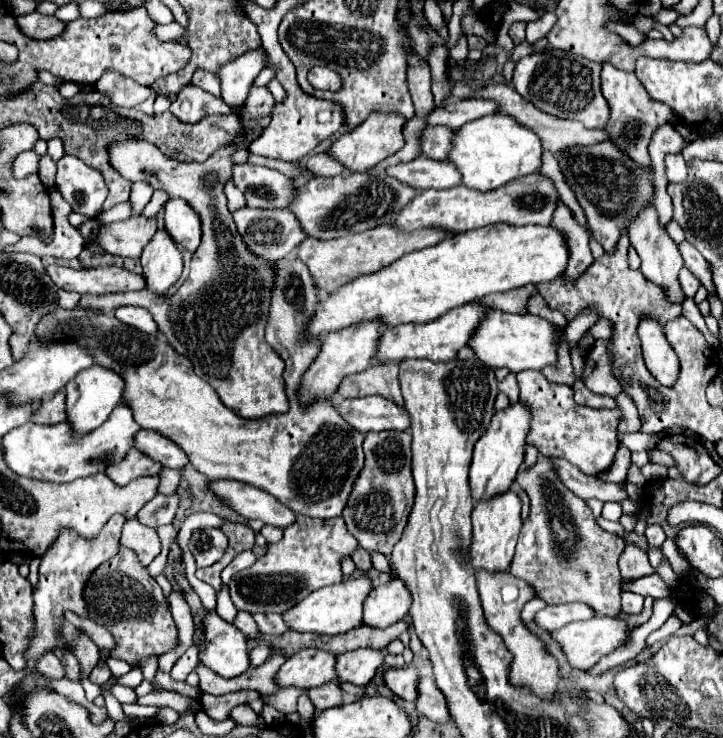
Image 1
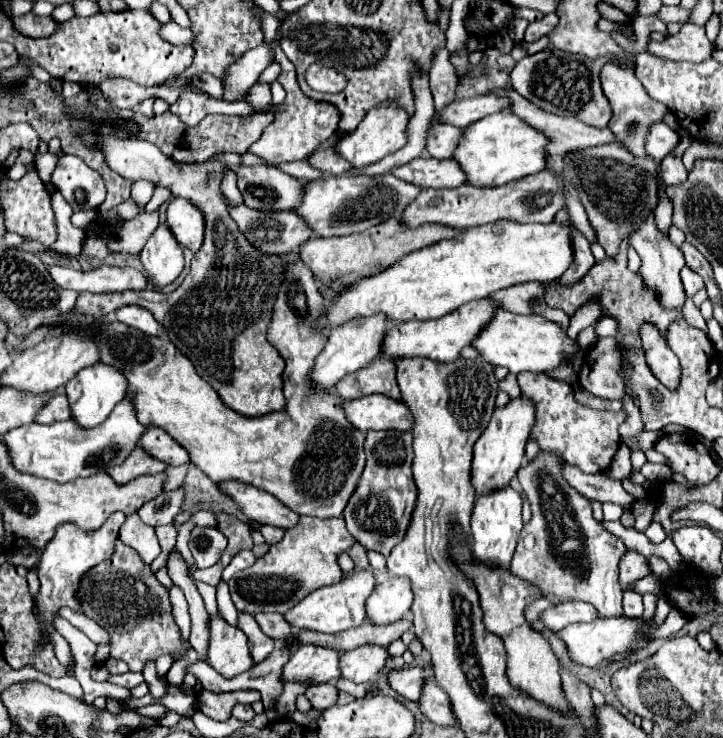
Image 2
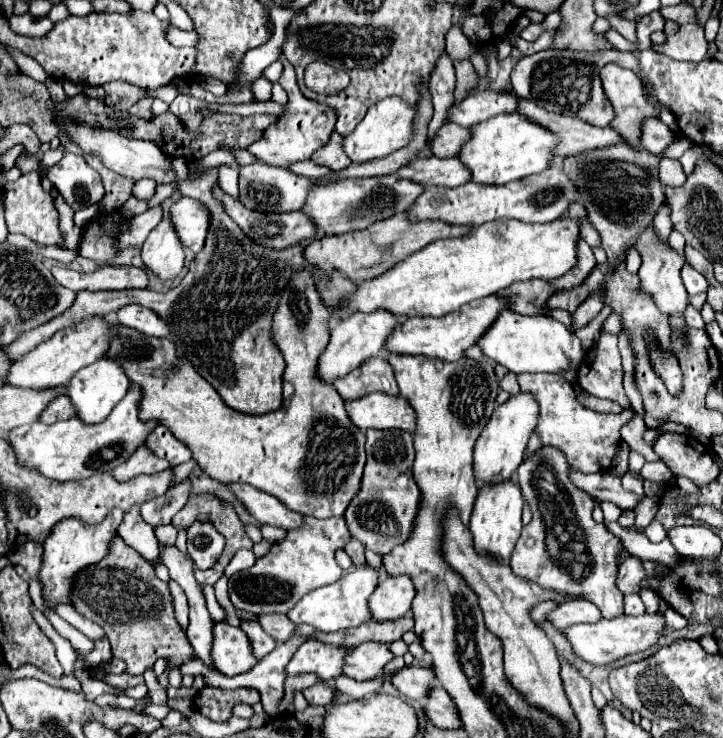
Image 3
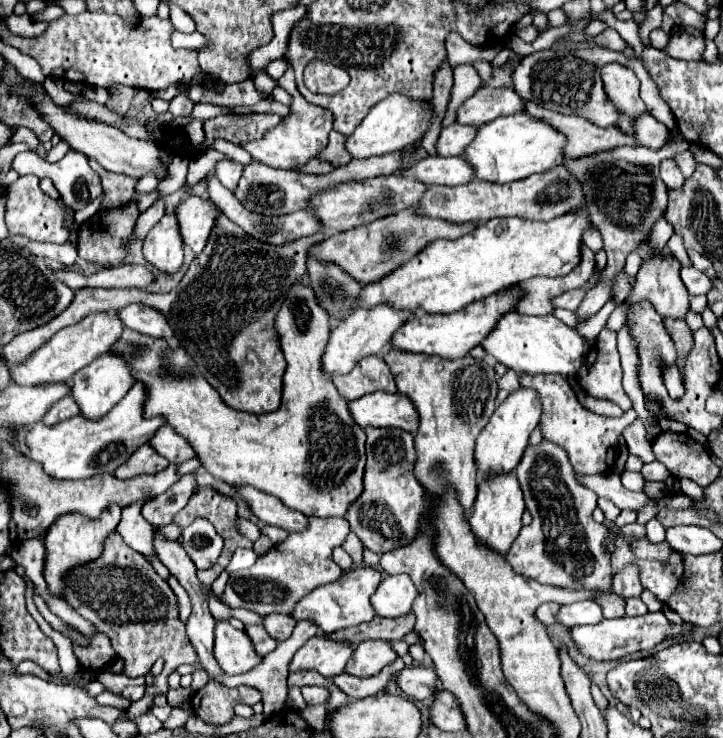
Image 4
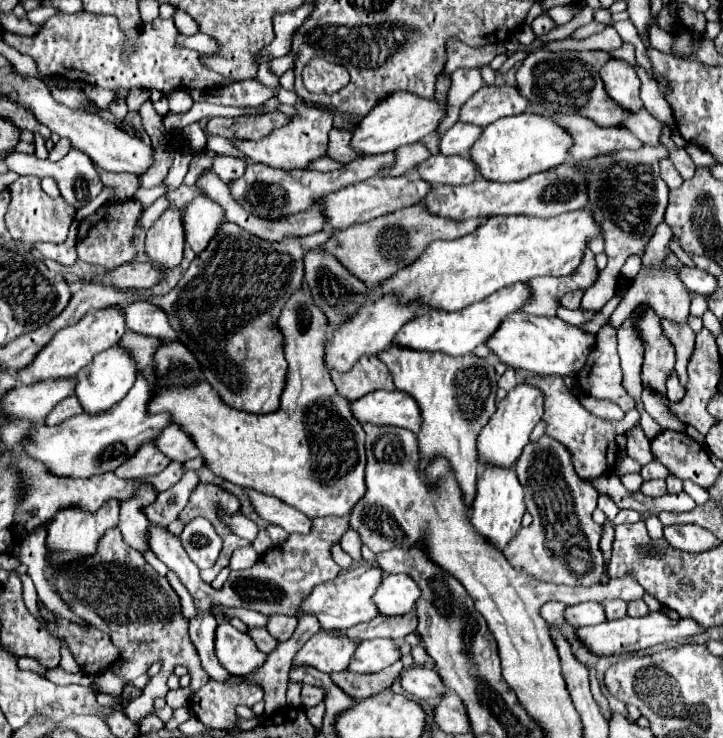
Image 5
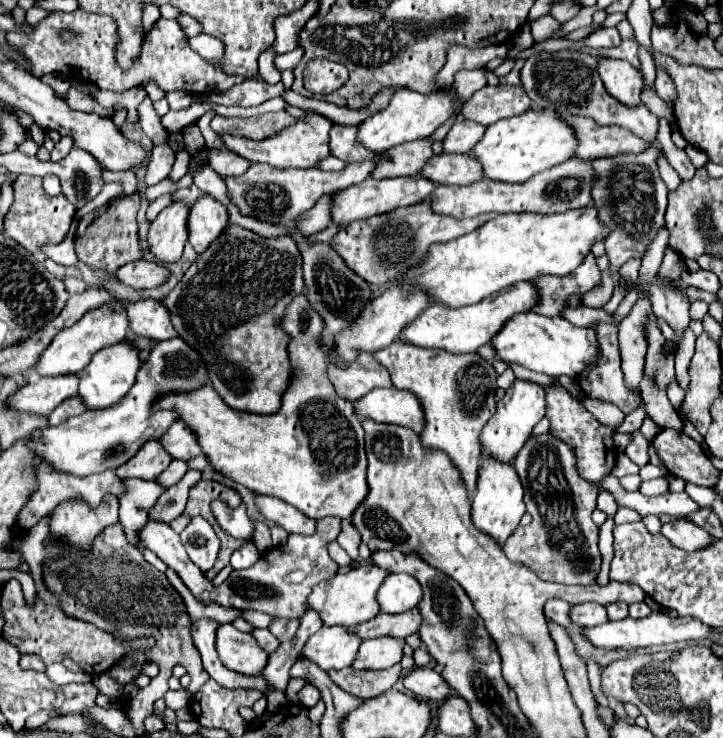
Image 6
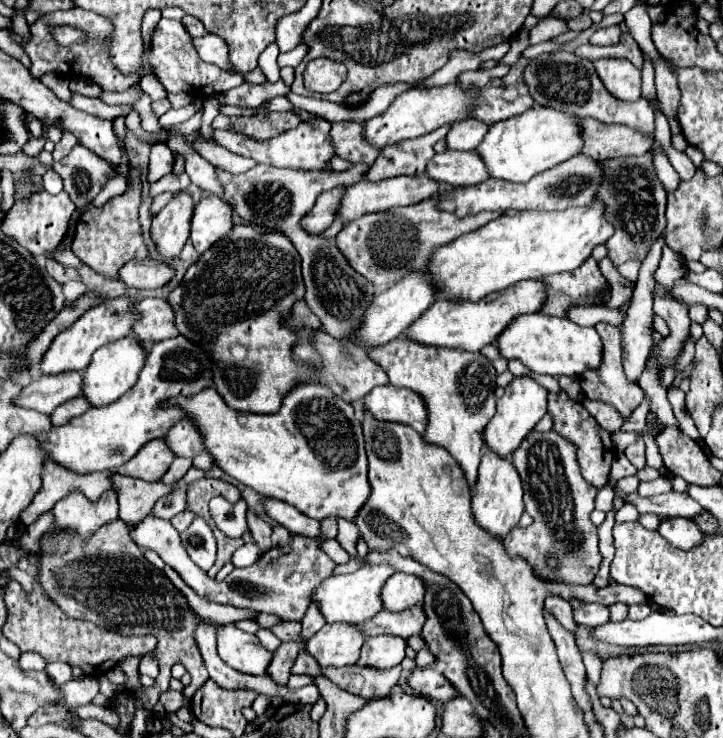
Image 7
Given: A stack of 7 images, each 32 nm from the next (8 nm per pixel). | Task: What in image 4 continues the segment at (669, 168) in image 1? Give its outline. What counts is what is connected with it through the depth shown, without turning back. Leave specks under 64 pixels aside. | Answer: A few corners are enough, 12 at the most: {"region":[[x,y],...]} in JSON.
{"region":[[674,160],[660,164],[668,188],[680,188],[686,180]]}

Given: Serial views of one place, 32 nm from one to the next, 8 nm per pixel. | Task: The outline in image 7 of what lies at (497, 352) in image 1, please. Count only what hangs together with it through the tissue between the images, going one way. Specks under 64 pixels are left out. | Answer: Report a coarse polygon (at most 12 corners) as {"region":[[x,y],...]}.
{"region":[[540,312],[516,316],[494,344],[538,374],[598,368],[594,328]]}

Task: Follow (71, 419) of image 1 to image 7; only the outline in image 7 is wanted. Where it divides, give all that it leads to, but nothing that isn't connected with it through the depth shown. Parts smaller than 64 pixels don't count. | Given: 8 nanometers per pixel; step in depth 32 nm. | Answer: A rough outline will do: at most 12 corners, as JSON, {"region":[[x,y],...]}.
{"region":[[136,336],[94,352],[82,396],[106,406],[128,392],[146,352]]}

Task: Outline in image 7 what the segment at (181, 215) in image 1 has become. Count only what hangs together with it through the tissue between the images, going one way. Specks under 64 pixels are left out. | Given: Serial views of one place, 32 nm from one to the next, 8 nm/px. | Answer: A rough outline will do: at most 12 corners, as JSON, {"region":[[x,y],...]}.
{"region":[[216,196],[194,206],[190,240],[202,254],[232,228],[232,208]]}

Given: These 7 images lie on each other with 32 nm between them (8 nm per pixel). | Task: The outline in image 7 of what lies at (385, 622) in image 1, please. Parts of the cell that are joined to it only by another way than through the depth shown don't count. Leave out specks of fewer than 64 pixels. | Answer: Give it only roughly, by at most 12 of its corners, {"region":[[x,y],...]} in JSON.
{"region":[[392,574],[380,590],[388,612],[424,600],[424,584],[412,574]]}

